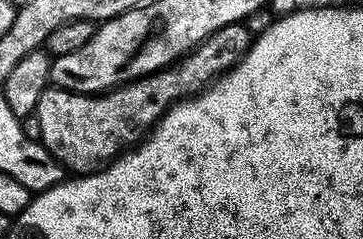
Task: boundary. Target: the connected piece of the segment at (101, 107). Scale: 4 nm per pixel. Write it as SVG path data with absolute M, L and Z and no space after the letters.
M244 23L234 24L233 26L225 26L225 30L217 30L217 34L213 34L207 39L199 48L189 56L183 57L178 64L172 64L170 68L161 70L157 74L152 76L146 76L140 80L135 80L131 84L122 84L120 88L115 88L111 92L104 92L102 94L96 94L94 96L82 96L79 92L68 92L66 88L56 88L54 86L48 88L45 94L41 94L41 102L37 102L37 110L35 111L33 120L34 123L39 123L39 133L37 133L38 139L49 150L49 154L53 157L60 166L64 168L68 173L74 174L76 177L91 176L94 172L100 172L103 168L113 160L118 160L120 156L125 152L131 151L132 148L143 143L147 139L152 128L159 123L160 118L166 114L174 104L179 104L183 100L189 100L199 95L200 92L204 92L206 88L210 88L220 76L224 76L226 72L230 72L236 64L242 60L243 55L251 49L253 43L253 35L250 30L247 29Z

